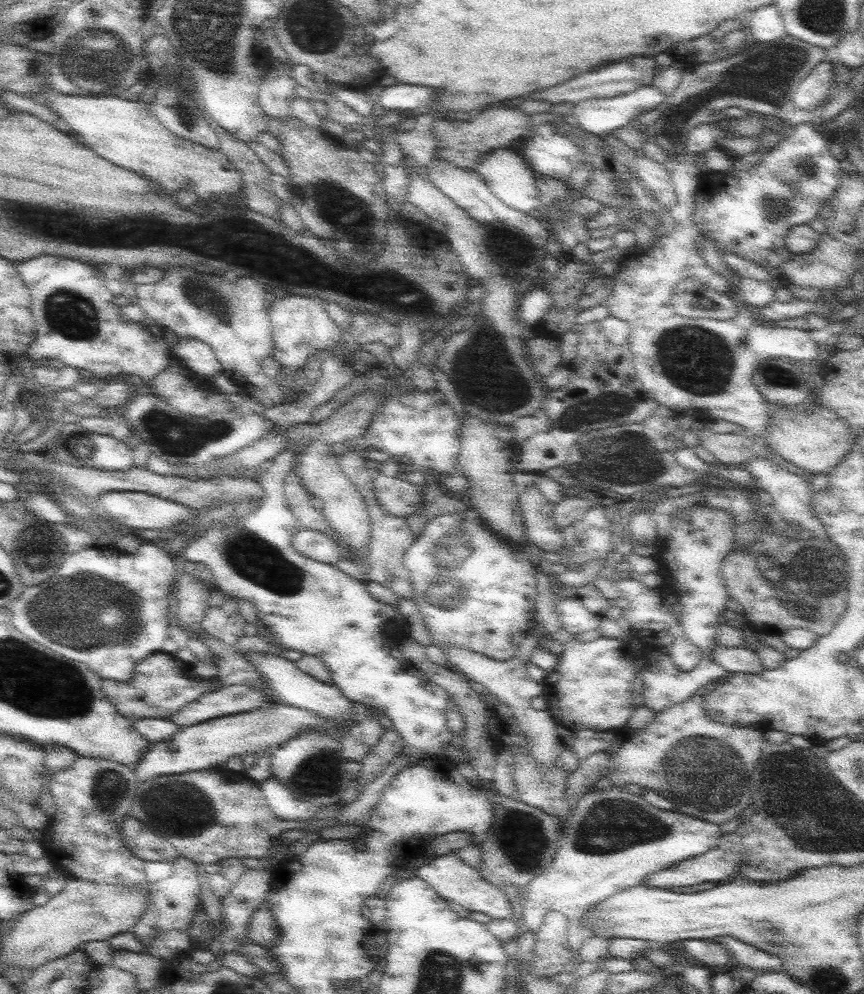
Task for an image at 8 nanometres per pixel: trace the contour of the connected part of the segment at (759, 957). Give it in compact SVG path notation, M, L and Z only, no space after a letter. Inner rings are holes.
M718 938L716 942L724 944L727 950L730 950L734 954L734 958L750 968L750 970L756 970L756 974L764 974L764 972L780 972L782 970L782 962L780 958L774 954L768 954L764 950L760 950L753 944L747 942L738 942L734 938Z

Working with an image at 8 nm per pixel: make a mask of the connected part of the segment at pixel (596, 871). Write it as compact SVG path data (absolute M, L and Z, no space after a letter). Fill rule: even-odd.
M616 784L584 794L563 828L553 861L525 888L518 940L526 930L536 933L547 913L562 910L570 922L570 944L582 946L581 917L591 906L623 890L646 885L649 876L718 847L720 836L724 834L718 824L660 810Z

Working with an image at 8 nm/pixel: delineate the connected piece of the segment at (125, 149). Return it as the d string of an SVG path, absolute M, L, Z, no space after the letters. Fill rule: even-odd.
M50 83L42 88L41 96L42 103L54 110L98 156L140 174L172 197L178 190L194 190L200 199L222 194L244 195L242 175L222 151L206 148L170 132L159 122L149 104L141 100L132 102L119 96L64 94L54 90Z

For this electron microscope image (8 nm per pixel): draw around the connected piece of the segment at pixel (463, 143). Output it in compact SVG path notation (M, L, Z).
M518 106L496 107L485 109L474 120L442 120L436 118L432 129L436 137L435 158L444 158L458 168L477 170L478 163L487 155L498 148L508 148L514 140L524 137L533 131L530 126L530 116L526 116Z

